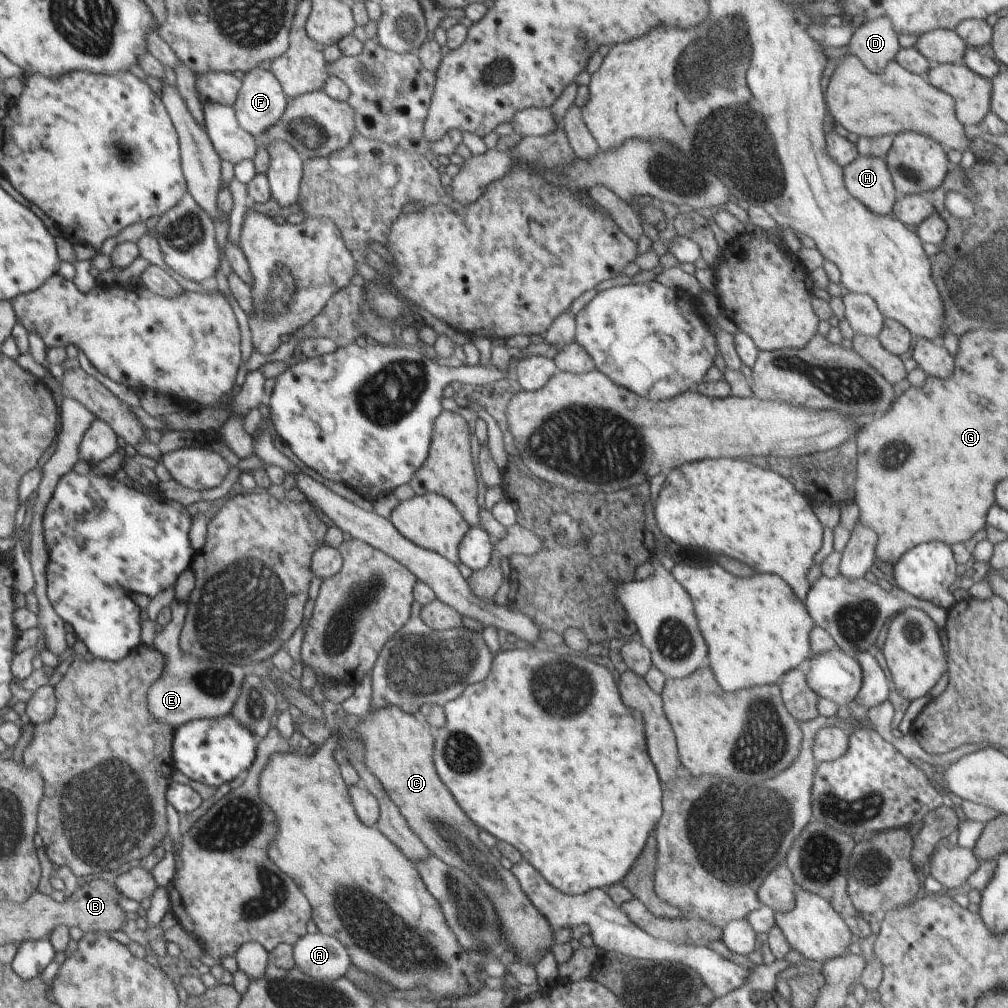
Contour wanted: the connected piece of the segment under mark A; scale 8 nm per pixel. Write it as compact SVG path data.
M320 931L306 934L293 944L296 967L316 980L338 980L345 976L351 960L344 945Z

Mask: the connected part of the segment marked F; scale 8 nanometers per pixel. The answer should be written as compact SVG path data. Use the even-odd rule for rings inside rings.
M255 66L252 70L244 73L244 86L240 90L240 96L233 105L233 109L242 130L246 130L252 138L262 142L268 136L266 134L268 128L274 126L282 118L282 114L286 112L287 101L288 98L278 80L274 78L274 74L269 70Z

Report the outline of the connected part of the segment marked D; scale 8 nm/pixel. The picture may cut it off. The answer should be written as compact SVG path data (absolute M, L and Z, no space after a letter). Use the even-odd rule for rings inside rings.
M886 16L859 23L853 31L849 48L872 74L882 74L901 49L898 34Z

